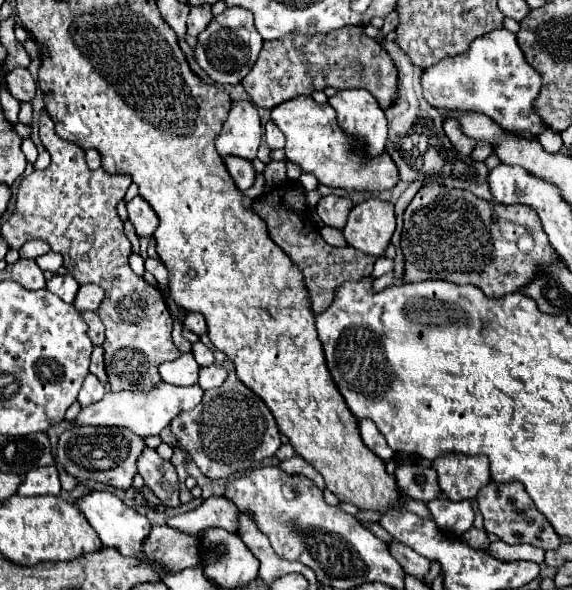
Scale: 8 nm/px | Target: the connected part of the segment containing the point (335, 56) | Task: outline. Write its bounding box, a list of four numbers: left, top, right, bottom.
[241,26,399,110]

